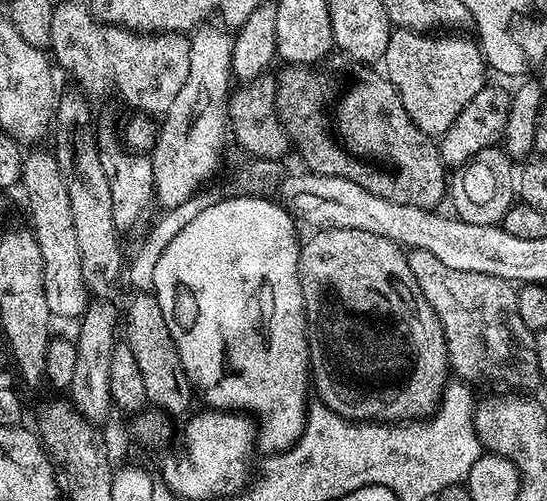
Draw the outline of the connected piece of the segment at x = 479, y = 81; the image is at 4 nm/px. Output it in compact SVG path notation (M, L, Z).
M396 28L392 32L381 65L385 76L391 80L393 87L397 87L397 95L401 95L405 111L409 111L409 119L413 119L413 123L417 123L417 127L432 139L442 137L445 131L449 131L449 127L453 127L453 119L457 119L457 115L465 111L469 99L473 99L473 95L483 89L489 74L489 66L483 60L483 50L479 48L478 40L471 38L470 41L467 35L432 35L414 29Z

